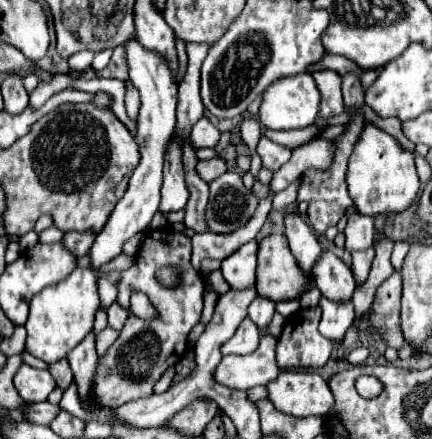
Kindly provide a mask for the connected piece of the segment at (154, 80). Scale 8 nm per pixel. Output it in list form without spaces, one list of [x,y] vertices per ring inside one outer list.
[[[130,40],[126,44],[128,52],[128,78],[134,82],[134,86],[140,90],[140,112],[138,112],[138,134],[136,142],[140,144],[142,160],[136,166],[136,170],[130,176],[130,184],[122,200],[112,210],[106,226],[96,236],[96,242],[90,248],[90,268],[98,270],[100,266],[114,260],[118,254],[122,254],[122,246],[128,238],[142,232],[152,216],[158,212],[160,202],[160,188],[162,188],[162,162],[164,162],[164,148],[170,142],[170,136],[176,126],[176,100],[178,100],[178,88],[170,76],[170,70],[166,66],[166,60],[158,54],[146,50],[140,46],[138,40]]]

